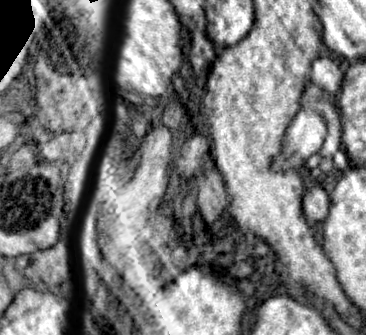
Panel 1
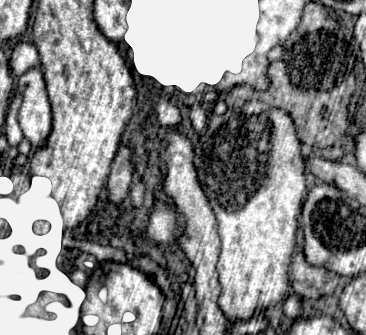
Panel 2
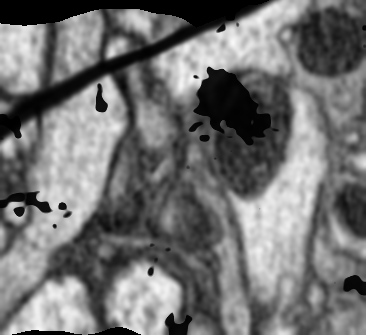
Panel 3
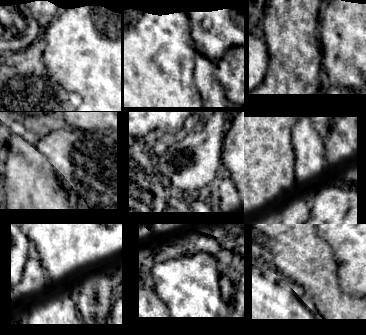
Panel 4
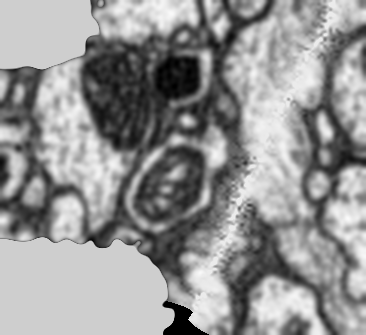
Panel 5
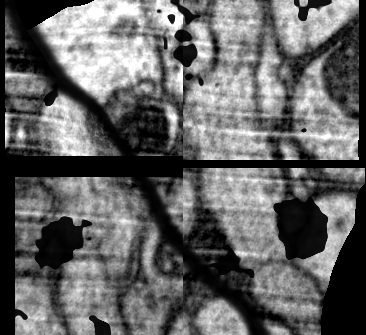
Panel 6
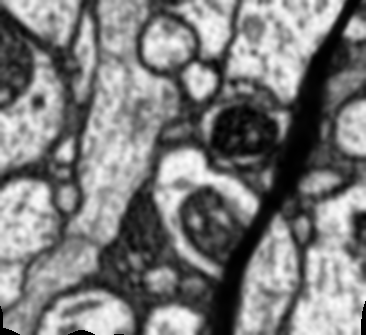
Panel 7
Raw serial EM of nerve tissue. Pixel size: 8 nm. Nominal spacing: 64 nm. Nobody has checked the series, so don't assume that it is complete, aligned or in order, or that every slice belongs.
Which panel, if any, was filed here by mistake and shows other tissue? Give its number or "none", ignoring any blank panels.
none

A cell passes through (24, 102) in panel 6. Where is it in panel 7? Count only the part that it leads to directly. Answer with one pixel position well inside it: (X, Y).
(334, 71)

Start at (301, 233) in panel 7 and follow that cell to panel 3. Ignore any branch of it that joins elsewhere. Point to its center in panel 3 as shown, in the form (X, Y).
(330, 267)

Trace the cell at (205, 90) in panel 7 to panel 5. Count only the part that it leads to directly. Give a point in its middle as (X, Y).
(216, 21)

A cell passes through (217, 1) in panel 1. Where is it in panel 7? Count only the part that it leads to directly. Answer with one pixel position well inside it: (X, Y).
(167, 44)

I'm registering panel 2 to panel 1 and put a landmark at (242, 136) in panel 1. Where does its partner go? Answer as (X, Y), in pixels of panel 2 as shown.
(90, 128)

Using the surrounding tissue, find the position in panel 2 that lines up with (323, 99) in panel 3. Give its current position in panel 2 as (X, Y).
(307, 114)

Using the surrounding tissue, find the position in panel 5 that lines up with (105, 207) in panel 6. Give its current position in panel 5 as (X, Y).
(91, 144)

